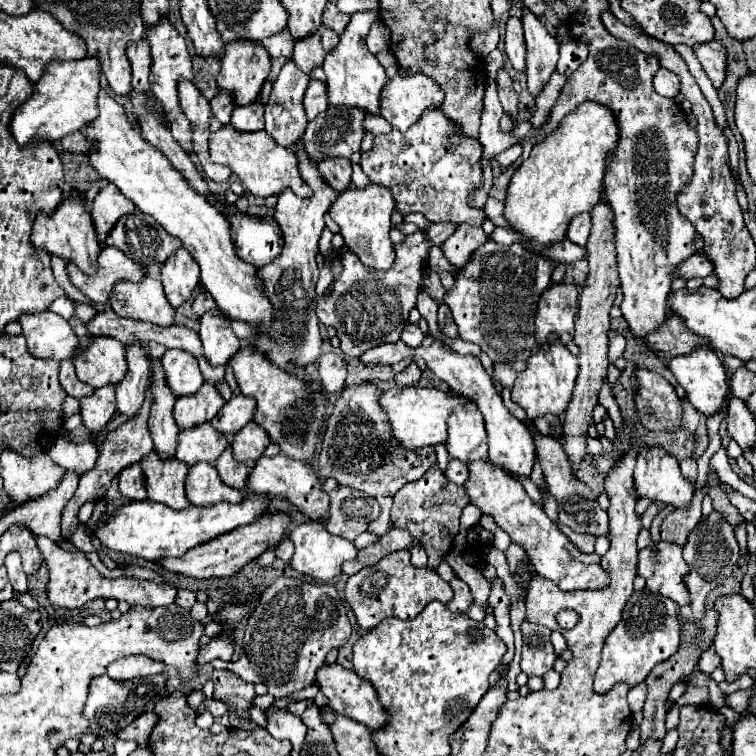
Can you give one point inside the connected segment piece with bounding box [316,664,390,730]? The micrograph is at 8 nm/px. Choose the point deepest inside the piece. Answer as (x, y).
(349, 695)

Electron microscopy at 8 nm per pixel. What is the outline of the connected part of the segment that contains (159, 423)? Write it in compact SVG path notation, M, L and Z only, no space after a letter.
M154 360L154 384L152 394L154 402L150 408L150 420L148 430L154 440L154 452L160 456L160 460L168 460L176 452L178 442L178 426L174 424L172 408L174 408L174 396L170 396L170 388L162 384L162 362Z

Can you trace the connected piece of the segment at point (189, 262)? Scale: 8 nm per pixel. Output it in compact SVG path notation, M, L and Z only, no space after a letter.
M178 248L162 266L162 284L168 302L178 308L186 302L200 280L198 262L190 256L186 248Z

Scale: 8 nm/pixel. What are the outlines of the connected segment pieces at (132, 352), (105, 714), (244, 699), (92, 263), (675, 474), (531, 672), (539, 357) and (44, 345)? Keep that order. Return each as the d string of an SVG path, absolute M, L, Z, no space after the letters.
M130 344L126 348L126 360L128 372L122 378L122 382L116 384L116 400L118 412L132 418L144 402L144 388L148 378L148 360L144 358L142 344Z
M166 674L146 676L146 678L138 678L138 680L126 680L126 684L118 684L118 682L110 680L108 676L94 678L90 684L86 708L84 708L84 716L90 720L90 732L96 734L98 738L116 736L122 728L126 728L142 712L154 710L156 702L164 694L166 694Z
M214 670L212 674L214 680L214 700L220 700L232 710L240 720L250 720L250 706L252 698L256 696L254 684L244 682L240 676L236 676L230 670Z
M72 192L72 198L62 202L54 214L48 218L46 214L38 214L36 216L36 222L34 222L34 228L32 228L32 234L30 234L30 242L34 248L40 248L44 252L48 252L50 256L58 256L66 262L74 262L86 276L94 276L96 270L98 270L98 264L96 264L96 258L100 254L100 244L98 244L98 238L96 238L96 232L94 232L94 222L92 222L92 216L84 204L84 198L80 192Z
M650 446L638 456L638 464L634 470L634 492L638 498L648 498L658 506L686 508L692 504L694 486L680 474L680 466L674 456L670 456L658 446Z
M524 620L520 624L522 630L522 672L528 676L544 676L552 670L556 660L554 648L550 644L550 628Z
M552 338L548 344L540 346L540 350L530 356L528 368L516 378L516 384L512 388L512 402L522 406L530 420L536 420L538 416L552 414L560 416L564 414L568 402L572 400L572 390L578 376L578 360L570 354L570 350L556 338Z
M50 310L38 316L22 316L20 324L28 340L28 352L36 358L72 360L80 350L70 324Z

